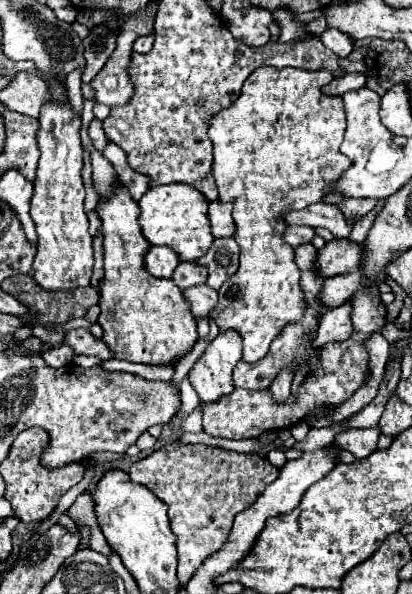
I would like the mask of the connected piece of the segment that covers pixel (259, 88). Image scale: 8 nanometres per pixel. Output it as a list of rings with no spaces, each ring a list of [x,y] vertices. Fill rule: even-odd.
[[[259,67],[255,73],[251,73],[241,89],[241,95],[239,99],[229,107],[229,109],[223,109],[219,115],[215,115],[215,119],[209,121],[209,139],[213,143],[213,177],[215,177],[215,183],[217,183],[217,189],[219,189],[219,201],[231,201],[233,203],[233,219],[235,219],[235,225],[237,225],[237,233],[235,233],[235,241],[239,243],[241,247],[241,255],[239,255],[239,269],[237,273],[221,285],[219,289],[219,305],[211,311],[211,317],[215,319],[215,323],[219,325],[221,331],[227,331],[227,329],[235,329],[241,337],[243,337],[243,361],[247,363],[253,363],[253,361],[259,361],[267,351],[269,351],[269,345],[271,341],[277,337],[277,333],[291,321],[299,321],[301,319],[301,313],[303,313],[303,295],[301,295],[301,289],[299,289],[299,269],[293,261],[293,249],[291,245],[287,245],[287,241],[283,239],[285,235],[285,229],[287,229],[287,223],[285,223],[285,215],[289,211],[295,211],[295,209],[305,209],[307,205],[311,203],[319,203],[323,201],[325,195],[333,193],[335,189],[335,183],[339,181],[339,177],[347,171],[347,167],[351,165],[351,161],[347,161],[347,157],[343,157],[343,153],[339,151],[341,147],[341,141],[343,141],[343,133],[345,133],[345,111],[343,111],[343,99],[341,97],[327,97],[321,93],[321,87],[327,85],[331,81],[331,73],[327,71],[305,71],[305,69],[291,69],[291,67],[285,67],[285,69],[275,69],[275,67]]]

